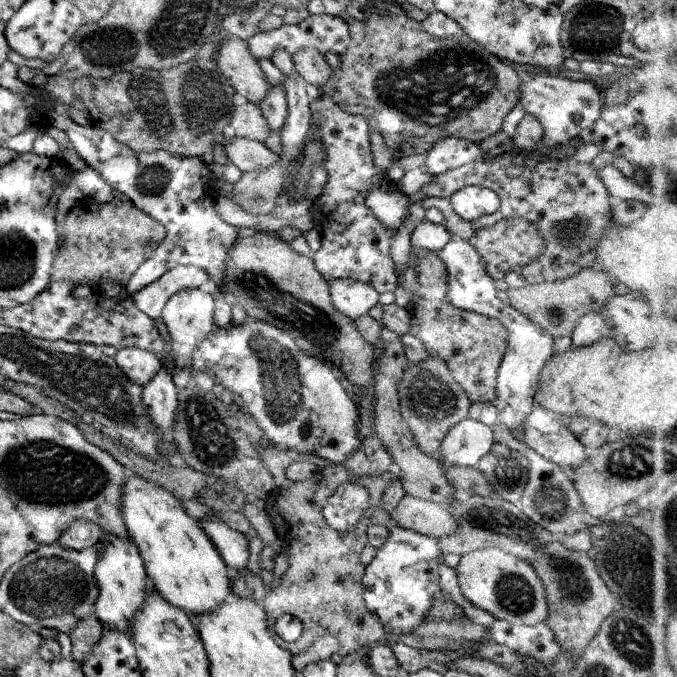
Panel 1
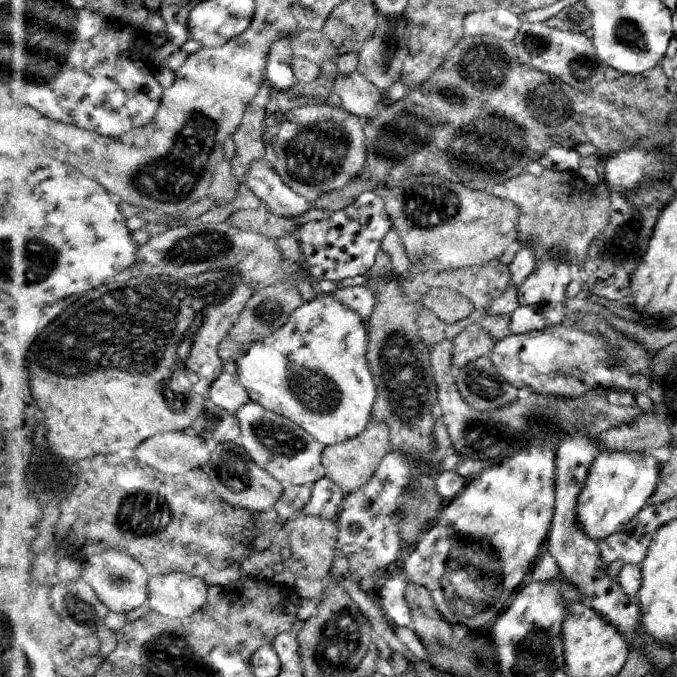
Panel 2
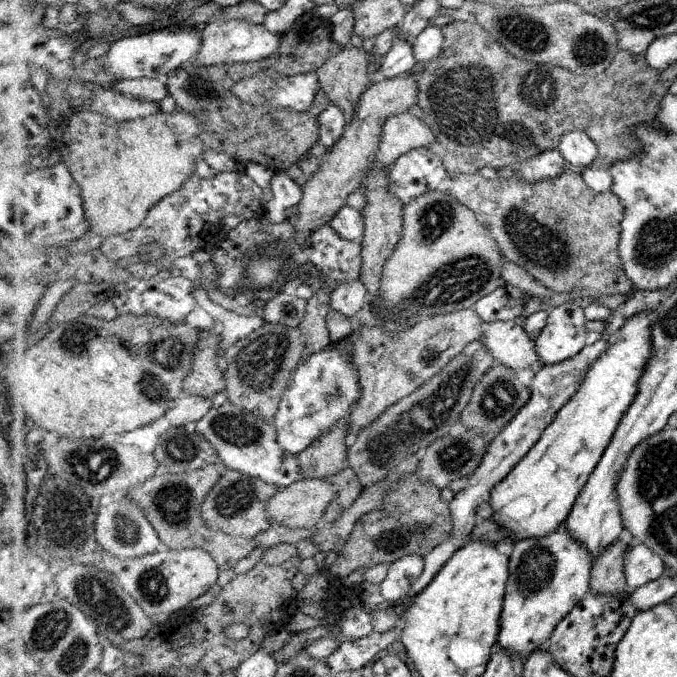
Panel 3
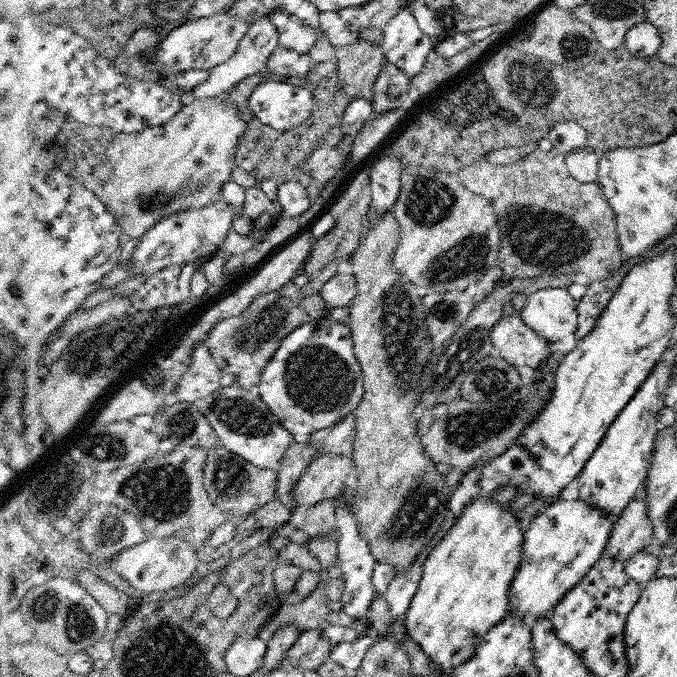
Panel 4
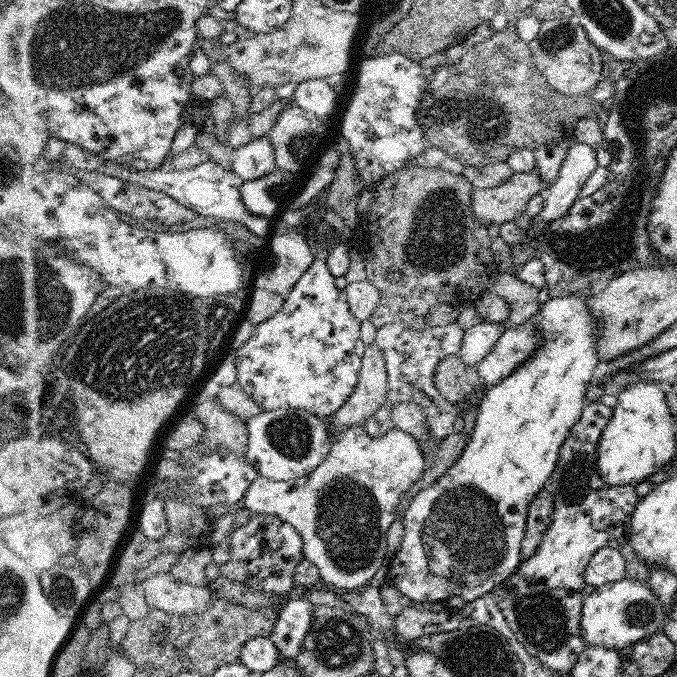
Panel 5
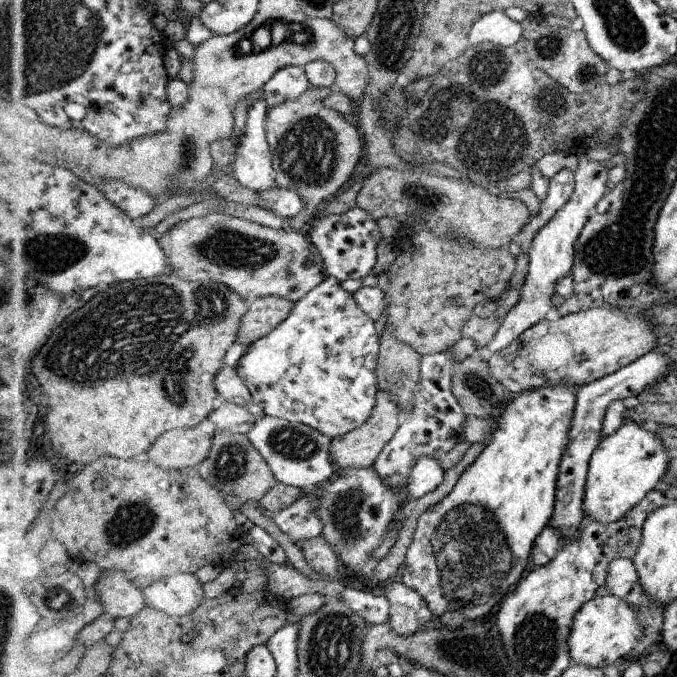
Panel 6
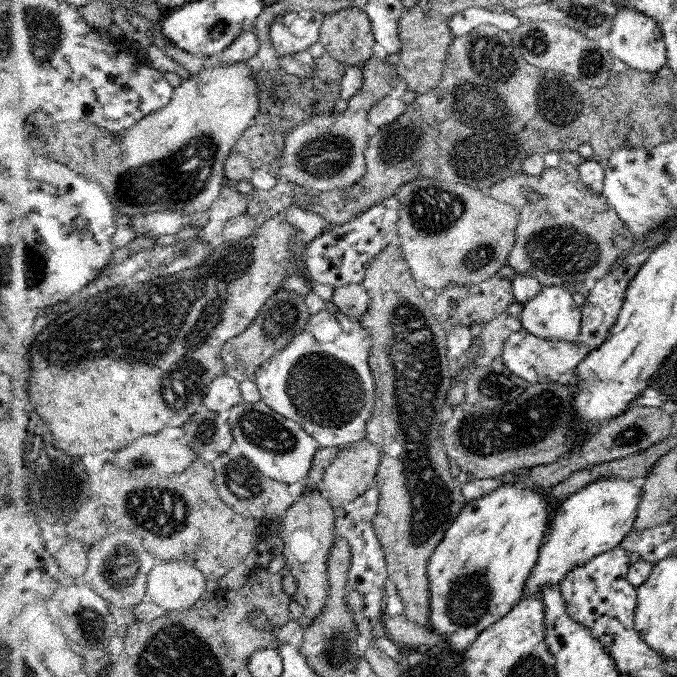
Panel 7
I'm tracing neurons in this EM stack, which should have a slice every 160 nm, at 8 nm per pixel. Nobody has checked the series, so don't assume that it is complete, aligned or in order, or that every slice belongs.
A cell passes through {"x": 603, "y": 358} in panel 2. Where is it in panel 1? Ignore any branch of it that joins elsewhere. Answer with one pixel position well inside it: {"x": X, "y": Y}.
{"x": 188, "y": 316}

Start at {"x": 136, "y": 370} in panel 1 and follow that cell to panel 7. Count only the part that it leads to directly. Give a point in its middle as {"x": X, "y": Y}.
{"x": 554, "y": 315}

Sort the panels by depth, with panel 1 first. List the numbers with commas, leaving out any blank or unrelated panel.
1, 3, 4, 7, 2, 6, 5

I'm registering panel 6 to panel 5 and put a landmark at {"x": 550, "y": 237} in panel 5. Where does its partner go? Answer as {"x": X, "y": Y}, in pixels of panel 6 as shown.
{"x": 564, "y": 243}

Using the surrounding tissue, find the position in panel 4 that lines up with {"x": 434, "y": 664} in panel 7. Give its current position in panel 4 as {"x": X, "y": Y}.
{"x": 428, "y": 657}

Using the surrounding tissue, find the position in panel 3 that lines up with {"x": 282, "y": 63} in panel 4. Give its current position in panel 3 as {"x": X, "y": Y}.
{"x": 272, "y": 52}

